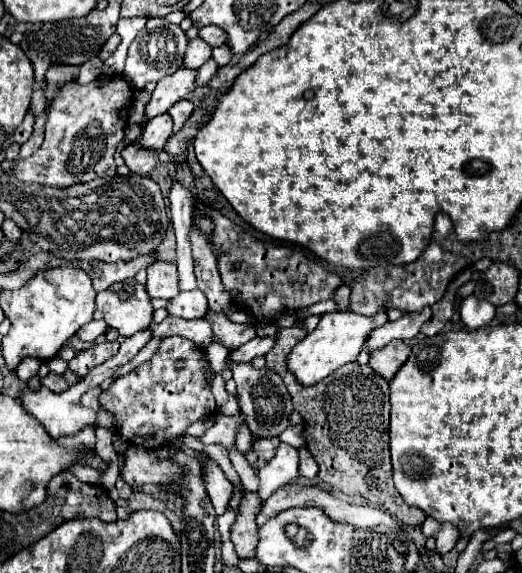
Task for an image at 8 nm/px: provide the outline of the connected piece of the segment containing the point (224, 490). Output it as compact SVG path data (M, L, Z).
M199 452L199 456L203 458L203 472L205 472L205 486L207 486L207 494L211 498L211 504L215 508L217 514L223 514L229 508L229 500L233 496L233 486L231 482L225 478L223 470L219 468L219 464L205 452Z

